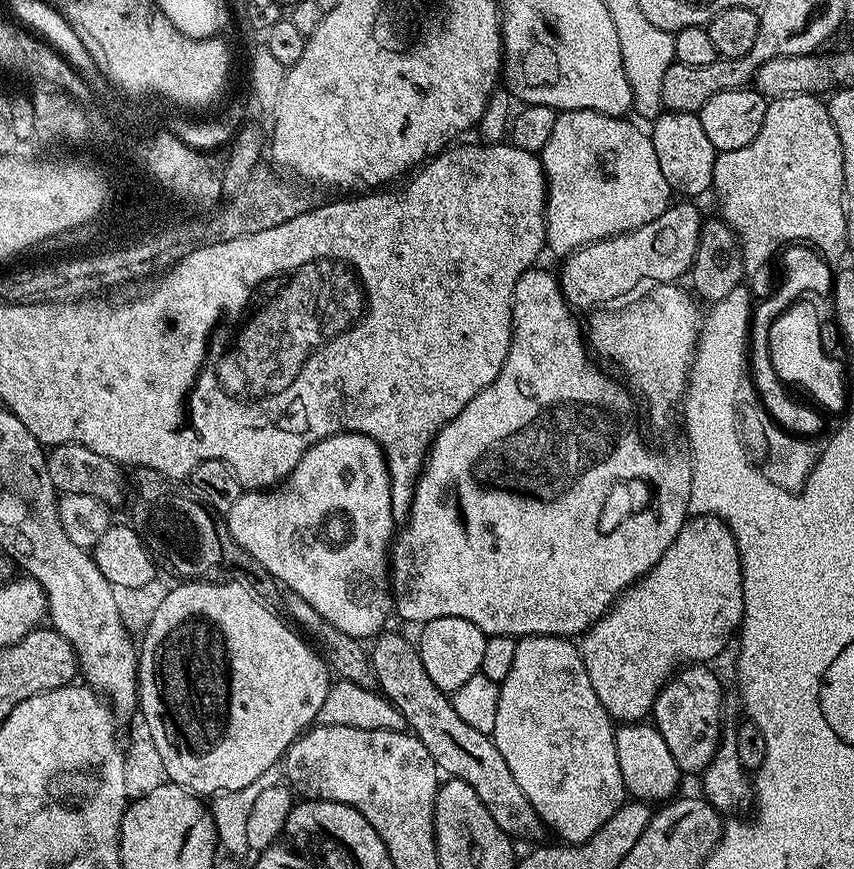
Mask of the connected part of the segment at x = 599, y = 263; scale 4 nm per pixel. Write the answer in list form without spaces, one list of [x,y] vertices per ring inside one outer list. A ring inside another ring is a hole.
[[[673,203],[661,216],[654,218],[654,222],[646,222],[646,226],[638,226],[629,232],[611,236],[605,240],[596,240],[584,248],[577,248],[571,256],[561,263],[564,265],[558,268],[560,289],[565,302],[573,309],[587,310],[594,306],[594,302],[603,302],[611,297],[618,297],[618,294],[626,294],[626,290],[638,286],[638,282],[643,280],[655,278],[676,282],[681,279],[679,276],[687,277],[698,250],[702,215],[700,216],[699,210],[692,205],[695,203],[680,203],[684,204]]]

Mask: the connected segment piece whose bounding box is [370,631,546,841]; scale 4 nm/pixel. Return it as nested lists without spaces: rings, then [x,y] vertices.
[[[387,632],[377,635],[370,644],[376,683],[383,696],[404,715],[412,735],[420,739],[422,746],[426,746],[426,750],[430,750],[430,759],[435,762],[437,769],[445,777],[464,781],[473,787],[478,798],[481,798],[482,804],[486,806],[486,810],[490,810],[490,818],[494,818],[494,822],[498,822],[498,826],[506,835],[517,841],[536,840],[540,835],[545,835],[544,823],[541,822],[534,806],[530,806],[530,798],[526,798],[526,794],[522,794],[522,786],[518,786],[518,782],[514,782],[514,774],[511,773],[510,766],[503,761],[502,754],[493,743],[492,737],[482,734],[482,730],[474,730],[474,726],[469,726],[468,723],[462,722],[462,718],[458,718],[458,710],[454,710],[449,693],[442,692],[430,680],[417,645],[413,641],[411,644],[406,637],[399,636],[396,632]]]

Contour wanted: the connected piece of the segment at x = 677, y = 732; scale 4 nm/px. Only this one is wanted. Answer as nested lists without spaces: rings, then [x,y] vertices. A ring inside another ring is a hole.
[[[703,663],[681,667],[672,679],[661,688],[652,704],[650,713],[654,727],[662,734],[674,762],[678,762],[681,773],[703,773],[714,758],[722,739],[720,703],[724,700],[724,688],[720,680]]]

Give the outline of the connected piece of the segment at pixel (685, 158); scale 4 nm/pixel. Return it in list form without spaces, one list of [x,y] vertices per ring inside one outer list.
[[[661,111],[650,124],[650,135],[654,142],[654,154],[658,154],[658,166],[662,166],[662,174],[666,174],[666,182],[673,193],[684,198],[696,198],[704,191],[712,188],[714,162],[718,155],[710,138],[706,138],[706,130],[702,130],[702,122],[695,112]]]

